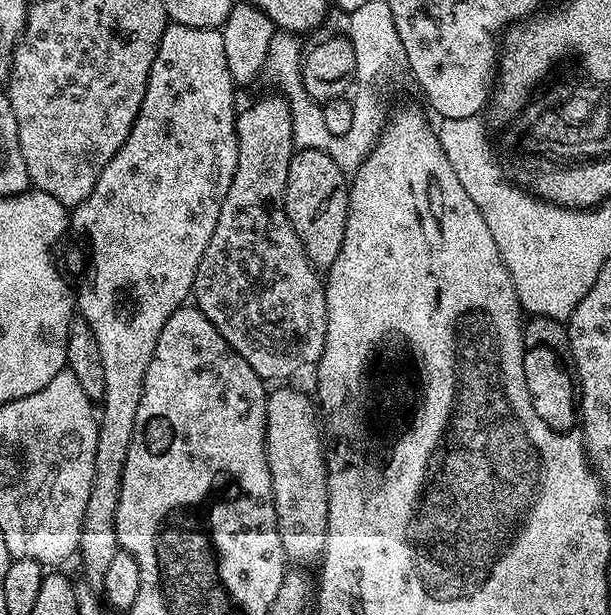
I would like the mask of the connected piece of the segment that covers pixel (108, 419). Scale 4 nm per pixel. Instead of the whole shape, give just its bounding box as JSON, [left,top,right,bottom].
[70,24,238,587]

